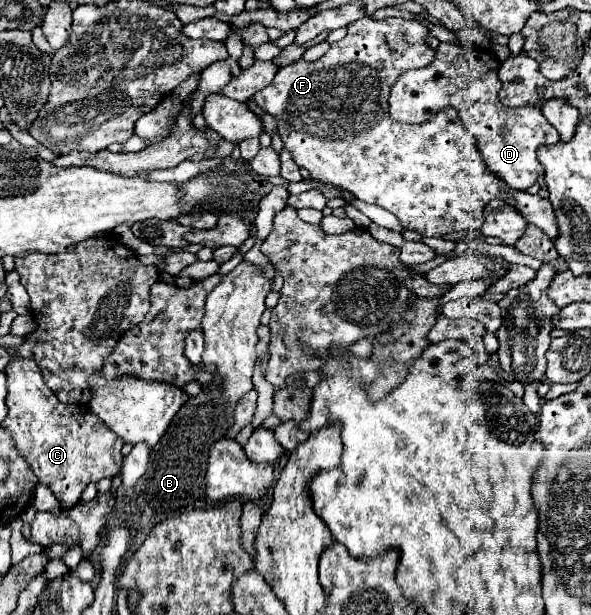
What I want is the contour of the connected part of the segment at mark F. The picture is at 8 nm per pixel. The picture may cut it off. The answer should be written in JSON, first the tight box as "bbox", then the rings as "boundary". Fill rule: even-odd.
{"bbox":[253,18,557,240],"boundary":[[[387,18],[387,20],[355,20],[347,26],[347,36],[327,50],[315,62],[293,62],[279,68],[273,82],[255,92],[253,100],[259,108],[275,118],[279,124],[279,134],[283,144],[291,150],[297,166],[307,168],[311,178],[349,190],[359,200],[377,204],[399,218],[405,230],[415,230],[423,236],[445,236],[447,232],[475,231],[481,228],[482,212],[489,200],[499,198],[513,204],[529,224],[541,228],[551,240],[557,236],[557,222],[551,202],[541,196],[531,196],[529,192],[511,190],[503,180],[499,180],[477,150],[475,138],[465,130],[461,116],[453,108],[445,108],[433,120],[417,126],[407,126],[395,122],[389,116],[389,90],[397,76],[409,68],[427,66],[435,52],[429,48],[427,38],[429,28],[423,22]]]}

